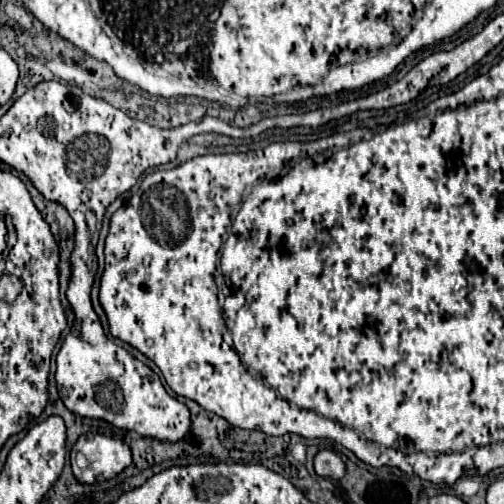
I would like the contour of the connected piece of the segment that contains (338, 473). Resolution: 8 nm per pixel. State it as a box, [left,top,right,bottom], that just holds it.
[314,449,346,479]

